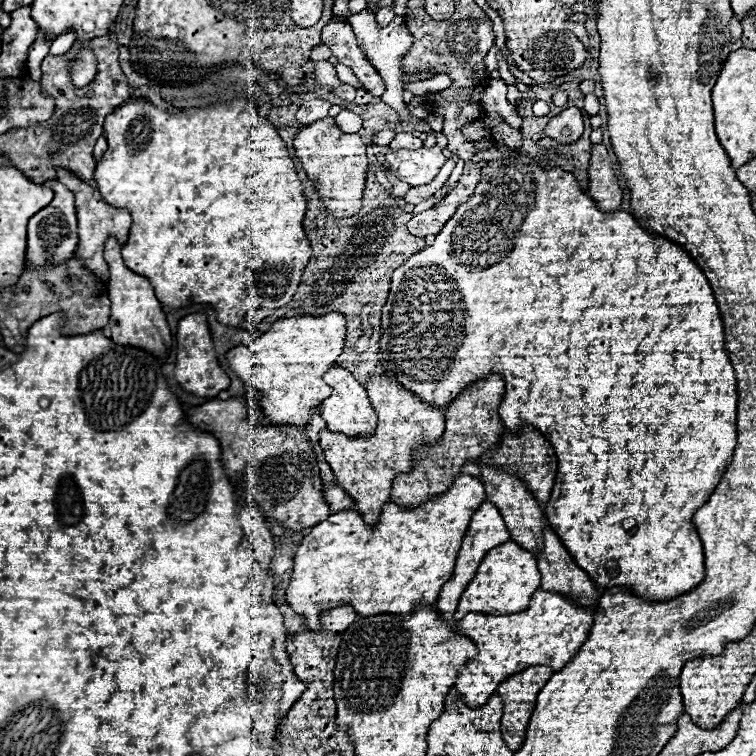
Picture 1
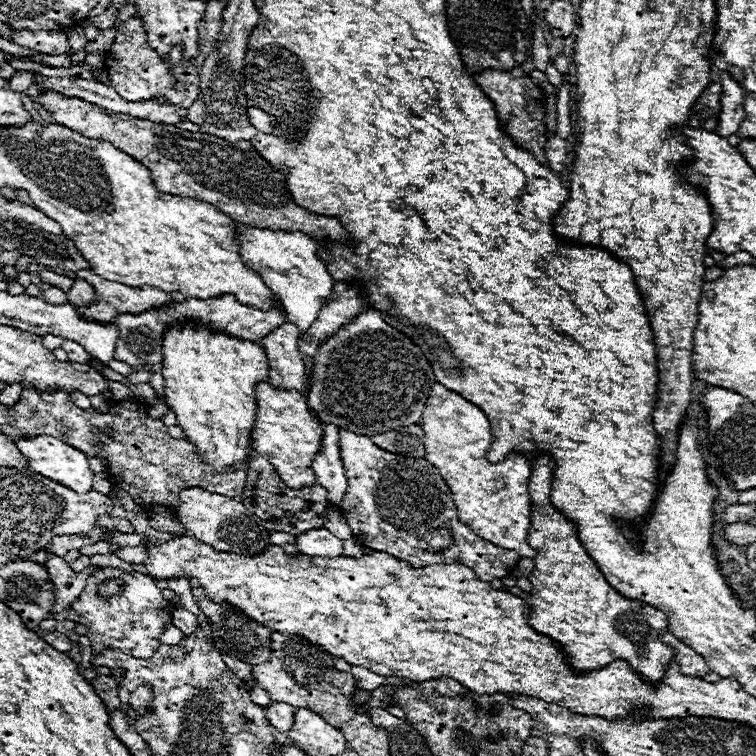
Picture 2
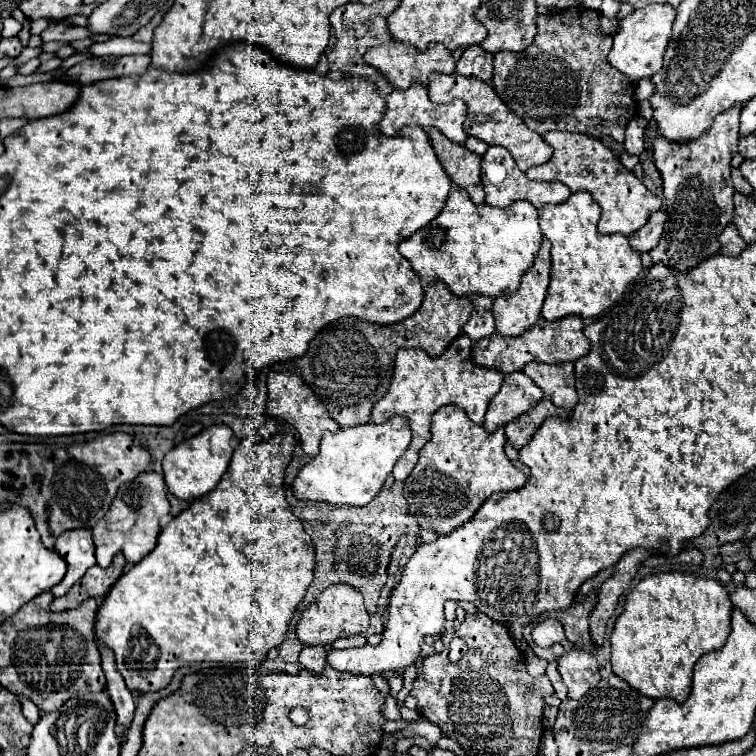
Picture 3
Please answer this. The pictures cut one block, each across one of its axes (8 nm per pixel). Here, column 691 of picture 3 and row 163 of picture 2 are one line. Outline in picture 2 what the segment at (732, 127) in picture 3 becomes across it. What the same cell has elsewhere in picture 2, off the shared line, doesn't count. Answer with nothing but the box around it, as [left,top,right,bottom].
[40,90,352,242]

